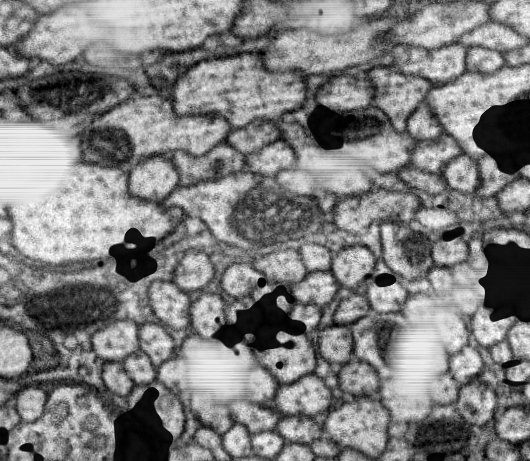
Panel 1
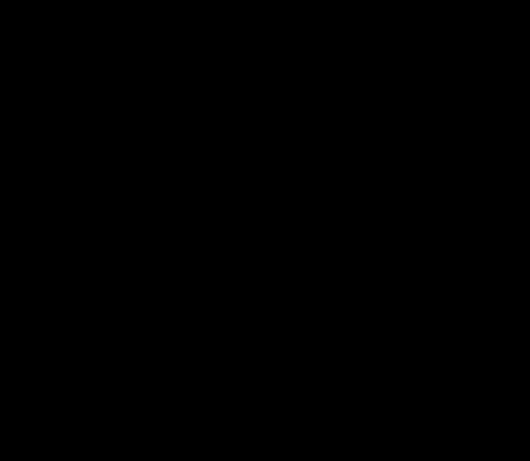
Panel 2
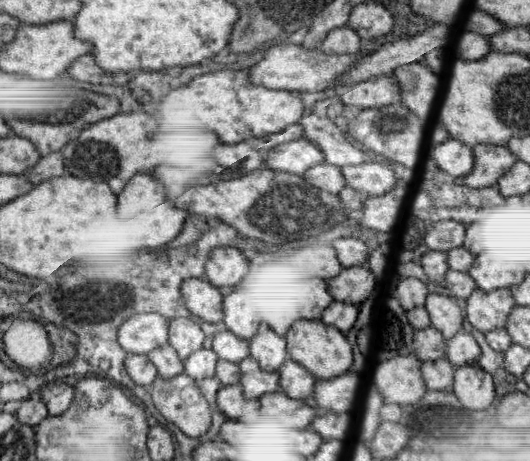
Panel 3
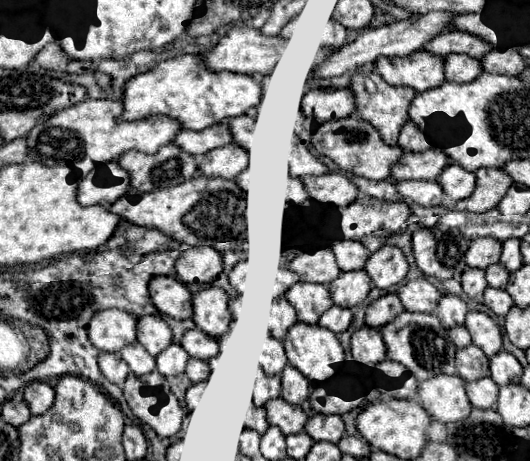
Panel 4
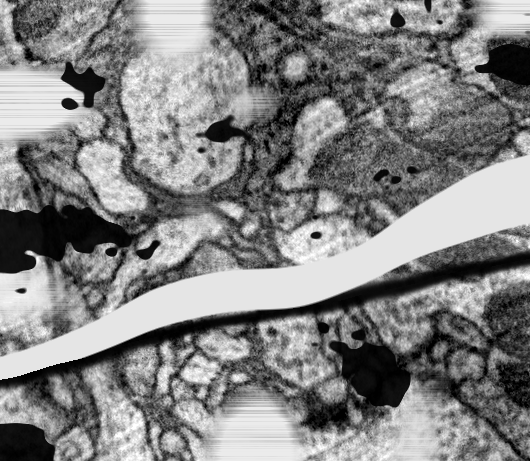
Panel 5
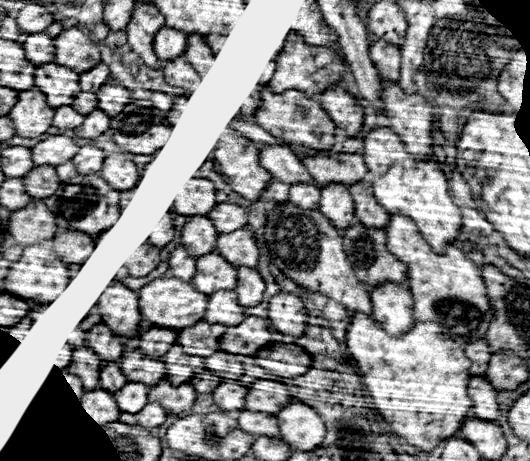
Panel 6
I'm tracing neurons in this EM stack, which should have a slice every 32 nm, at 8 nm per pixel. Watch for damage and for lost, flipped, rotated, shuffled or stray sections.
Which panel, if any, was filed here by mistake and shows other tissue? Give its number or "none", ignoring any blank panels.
5

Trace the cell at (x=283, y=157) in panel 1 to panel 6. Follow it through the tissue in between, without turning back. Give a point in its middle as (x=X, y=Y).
(x=335, y=201)

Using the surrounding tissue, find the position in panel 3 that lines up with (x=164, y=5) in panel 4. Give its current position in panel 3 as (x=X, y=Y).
(x=200, y=21)

